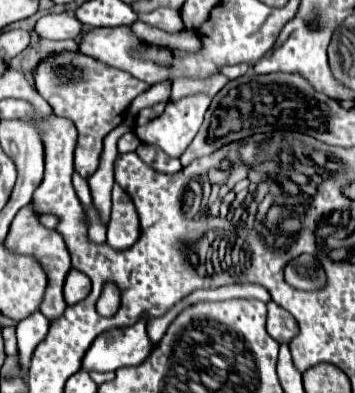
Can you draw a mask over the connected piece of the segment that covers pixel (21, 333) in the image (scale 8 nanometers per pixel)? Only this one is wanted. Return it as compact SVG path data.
M39 310L17 322L19 360L21 360L21 366L23 366L25 372L29 368L29 360L31 360L31 354L33 354L35 346L45 338L47 330L49 330L49 320Z

